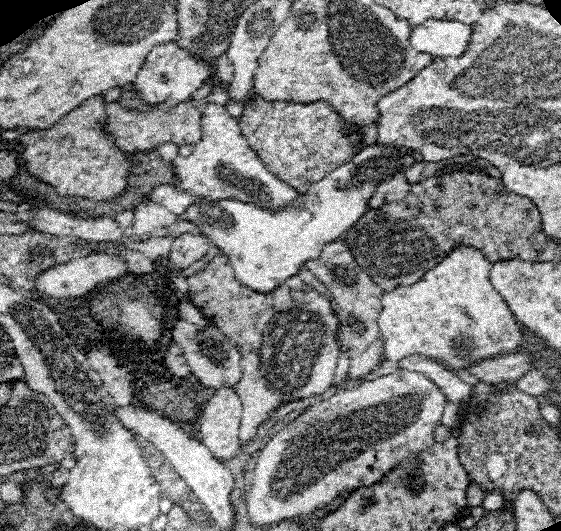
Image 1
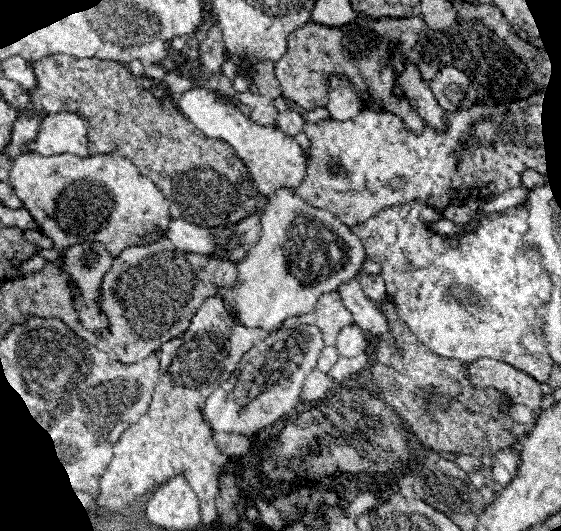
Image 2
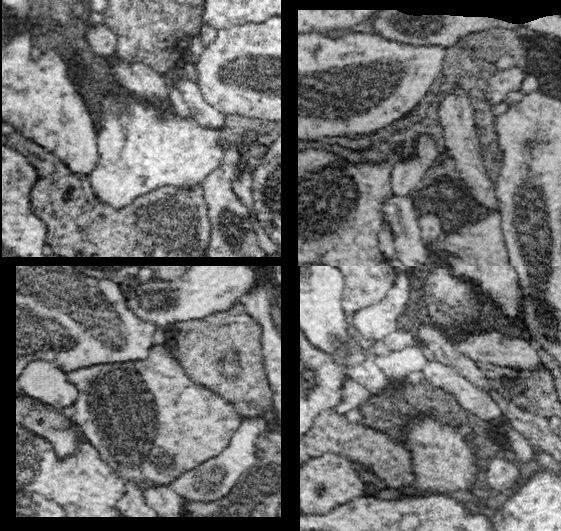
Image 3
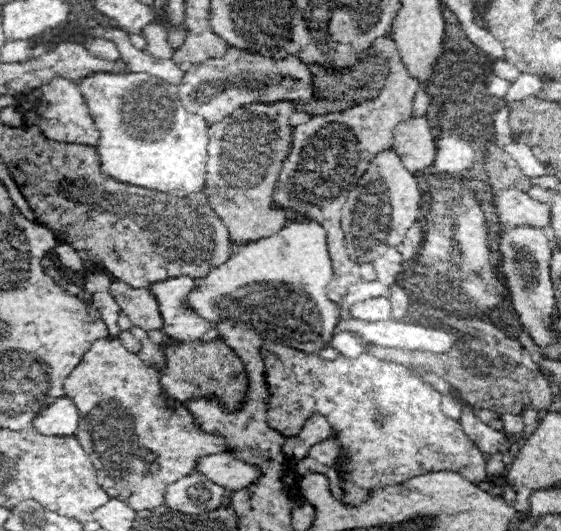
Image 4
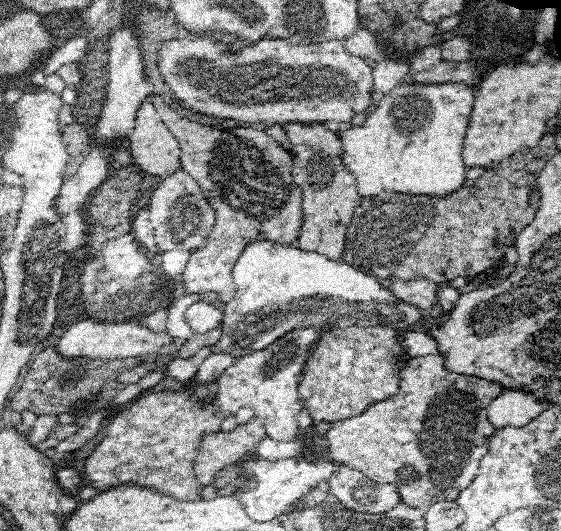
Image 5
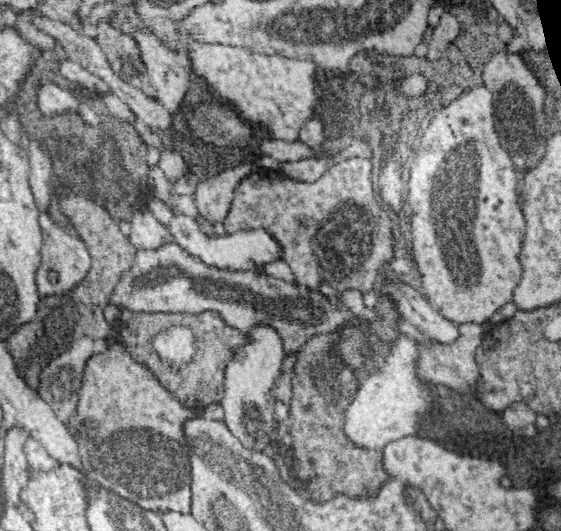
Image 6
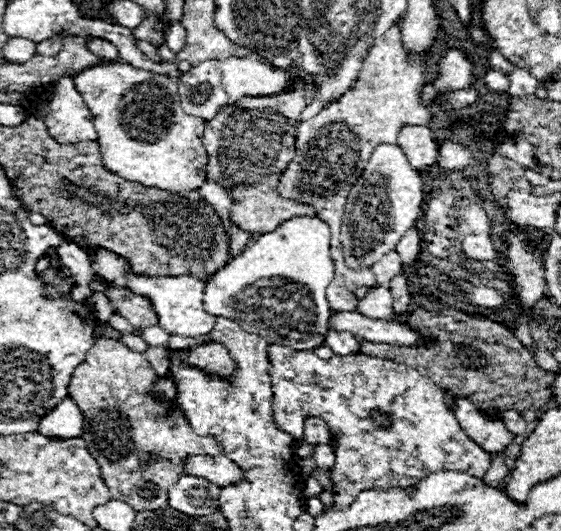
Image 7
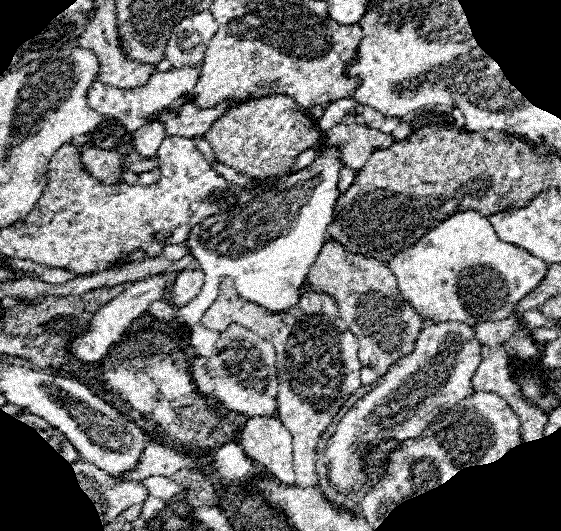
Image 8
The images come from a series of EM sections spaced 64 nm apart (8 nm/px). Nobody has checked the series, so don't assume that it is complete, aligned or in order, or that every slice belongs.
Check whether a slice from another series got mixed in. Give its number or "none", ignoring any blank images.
none

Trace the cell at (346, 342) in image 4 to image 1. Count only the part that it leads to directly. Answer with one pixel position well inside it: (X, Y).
(148, 215)

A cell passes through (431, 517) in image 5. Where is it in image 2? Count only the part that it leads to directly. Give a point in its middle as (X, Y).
(439, 13)

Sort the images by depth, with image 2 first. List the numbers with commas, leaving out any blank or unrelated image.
2, 7, 4, 8, 5, 1, 3, 6

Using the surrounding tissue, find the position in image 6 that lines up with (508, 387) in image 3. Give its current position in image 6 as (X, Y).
(131, 75)

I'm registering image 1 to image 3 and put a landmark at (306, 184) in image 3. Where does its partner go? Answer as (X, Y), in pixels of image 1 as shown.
(312, 351)

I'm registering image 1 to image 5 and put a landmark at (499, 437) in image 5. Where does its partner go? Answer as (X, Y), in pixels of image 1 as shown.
(405, 16)

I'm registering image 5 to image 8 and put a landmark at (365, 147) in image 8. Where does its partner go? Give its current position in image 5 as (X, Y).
(422, 296)

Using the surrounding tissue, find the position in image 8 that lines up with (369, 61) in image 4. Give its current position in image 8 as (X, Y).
(353, 476)

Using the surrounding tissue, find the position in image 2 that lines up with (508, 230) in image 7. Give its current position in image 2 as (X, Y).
(343, 487)

